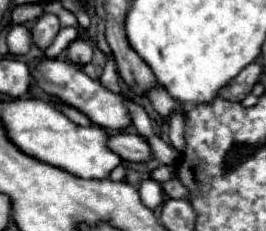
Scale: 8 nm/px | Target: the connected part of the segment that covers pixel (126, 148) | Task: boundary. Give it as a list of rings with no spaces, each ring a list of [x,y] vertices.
[[[135,132],[111,134],[109,136],[109,150],[113,150],[117,156],[121,156],[127,162],[145,162],[153,156],[149,144]]]

